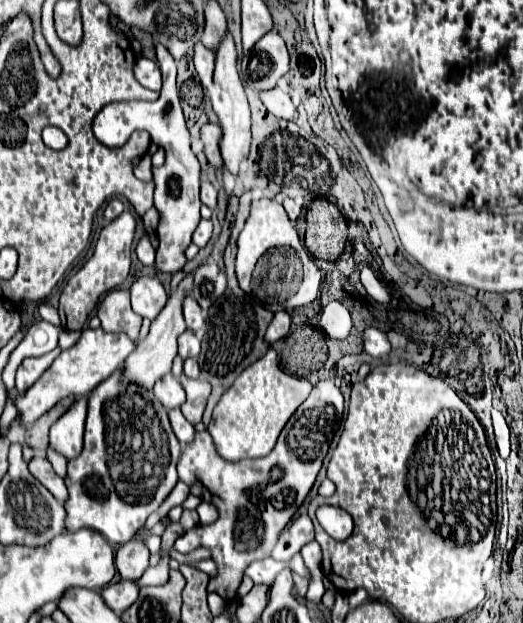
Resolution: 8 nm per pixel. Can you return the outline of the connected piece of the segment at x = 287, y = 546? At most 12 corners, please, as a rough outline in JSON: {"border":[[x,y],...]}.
{"border":[[307,513],[291,521],[273,549],[273,557],[293,557],[315,539]]}

